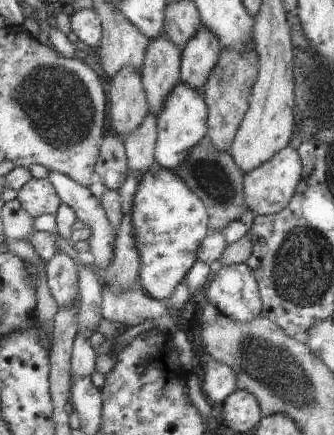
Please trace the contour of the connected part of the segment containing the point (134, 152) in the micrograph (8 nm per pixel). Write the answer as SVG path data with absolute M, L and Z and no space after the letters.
M156 114L148 115L144 124L134 134L126 134L124 139L131 170L144 177L157 161L159 117Z

